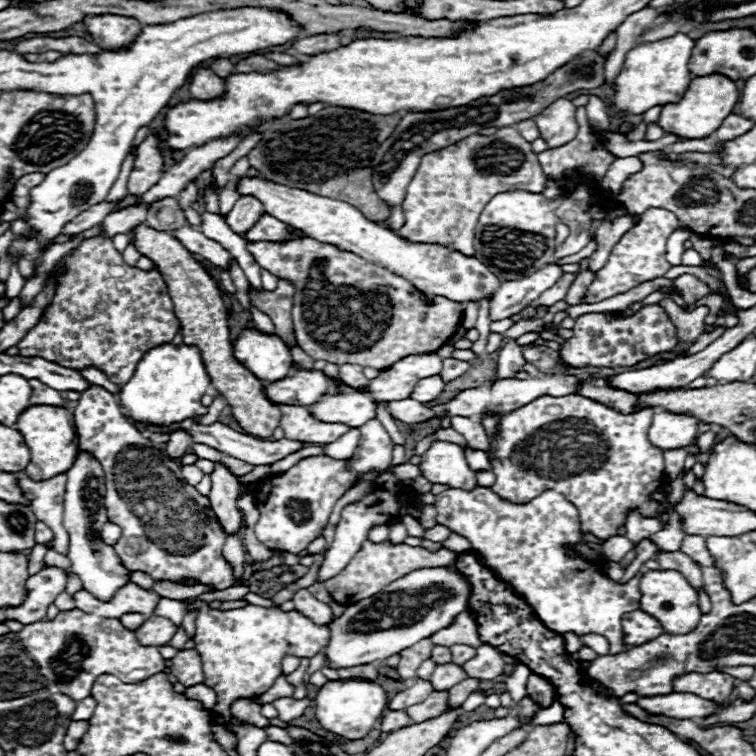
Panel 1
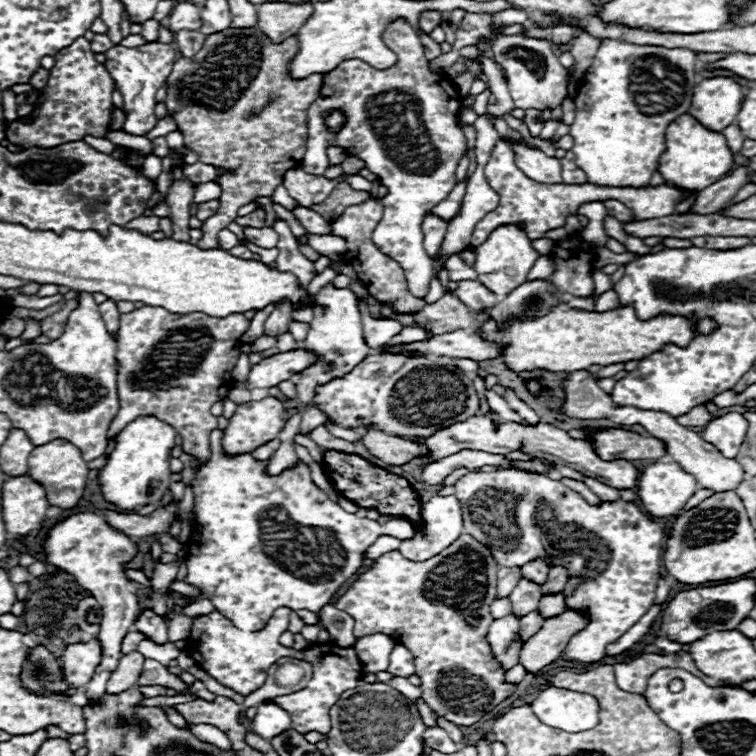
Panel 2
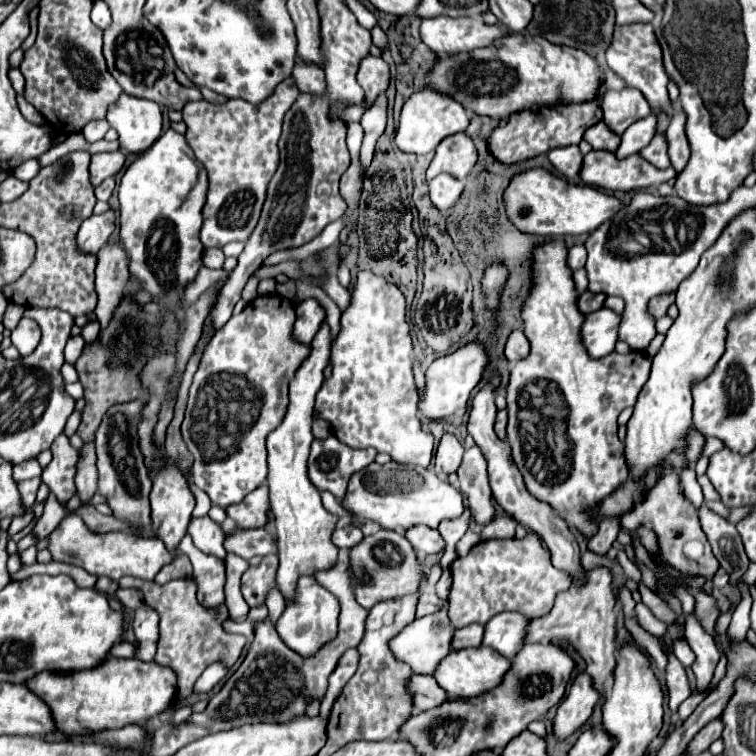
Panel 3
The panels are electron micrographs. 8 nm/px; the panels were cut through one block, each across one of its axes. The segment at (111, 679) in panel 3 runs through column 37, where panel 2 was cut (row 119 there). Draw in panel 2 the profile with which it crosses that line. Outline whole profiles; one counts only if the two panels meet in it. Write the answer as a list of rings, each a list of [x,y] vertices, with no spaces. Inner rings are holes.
[[[690,114],[680,116],[674,120],[674,124],[670,124],[670,128],[666,128],[666,152],[662,154],[662,160],[658,160],[658,172],[666,184],[688,192],[700,192],[702,188],[708,188],[724,174],[728,174],[732,164],[734,158],[726,148],[726,138],[720,132],[710,132]]]

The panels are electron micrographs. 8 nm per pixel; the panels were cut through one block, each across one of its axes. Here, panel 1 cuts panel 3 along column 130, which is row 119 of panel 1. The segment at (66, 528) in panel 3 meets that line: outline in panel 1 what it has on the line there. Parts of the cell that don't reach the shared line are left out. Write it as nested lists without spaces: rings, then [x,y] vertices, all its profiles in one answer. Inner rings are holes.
[[[560,98],[534,118],[540,136],[546,140],[548,148],[558,148],[570,142],[578,134],[578,124],[574,114],[576,106],[570,100]]]

